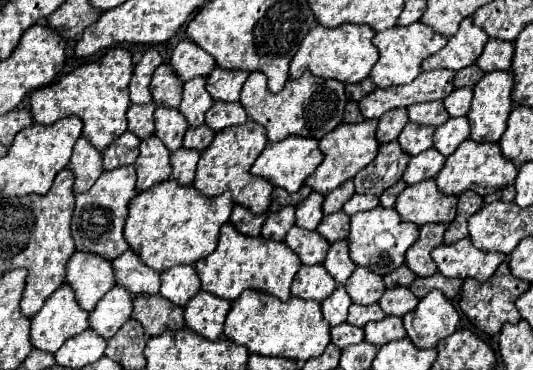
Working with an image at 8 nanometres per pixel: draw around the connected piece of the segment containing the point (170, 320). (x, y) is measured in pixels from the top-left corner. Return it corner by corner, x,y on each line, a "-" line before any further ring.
138,296
134,298
132,318
140,320
148,336
160,336
166,330
178,330
184,326
184,308
164,300
162,296

